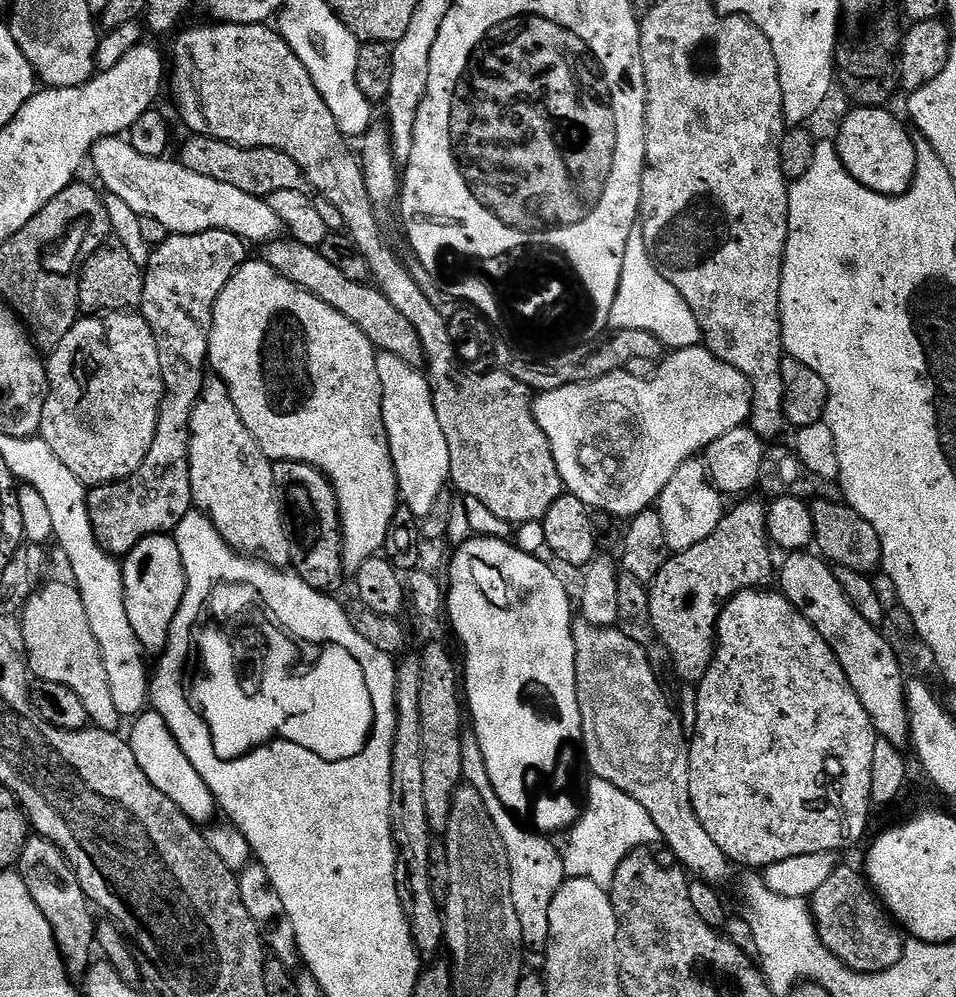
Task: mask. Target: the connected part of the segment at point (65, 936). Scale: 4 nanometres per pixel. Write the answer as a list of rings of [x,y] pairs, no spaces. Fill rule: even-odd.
[[[29,835],[26,846],[20,855],[18,871],[21,878],[26,882],[26,890],[30,890],[30,898],[38,902],[38,910],[46,914],[46,922],[54,930],[56,945],[60,951],[60,956],[64,960],[64,965],[73,981],[83,981],[88,974],[88,969],[94,963],[92,952],[96,945],[97,917],[92,917],[94,913],[93,905],[88,899],[88,895],[82,890],[78,882],[76,872],[68,859],[62,854],[54,842],[50,842],[45,836]]]

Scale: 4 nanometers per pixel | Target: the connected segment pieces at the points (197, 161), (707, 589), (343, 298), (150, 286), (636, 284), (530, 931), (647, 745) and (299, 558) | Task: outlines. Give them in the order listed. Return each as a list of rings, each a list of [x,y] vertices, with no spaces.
[[[192,134],[187,138],[189,140],[180,148],[178,162],[186,166],[186,170],[194,170],[194,174],[206,174],[218,182],[226,182],[226,186],[238,186],[238,190],[246,190],[246,194],[265,198],[280,188],[309,191],[308,179],[302,174],[298,162],[290,158],[290,154],[273,148],[237,148],[235,144],[216,140],[213,136]]]
[[[744,498],[725,511],[722,522],[718,522],[718,530],[714,530],[714,534],[710,534],[710,538],[706,538],[702,542],[698,542],[698,546],[690,546],[690,550],[682,550],[681,552],[669,555],[668,561],[662,566],[662,570],[658,570],[658,574],[652,580],[648,588],[648,597],[650,598],[650,618],[652,619],[652,628],[656,631],[656,640],[659,643],[664,643],[668,647],[668,652],[672,655],[672,660],[676,663],[676,668],[680,671],[680,676],[686,683],[692,684],[691,686],[699,685],[700,679],[706,674],[706,670],[712,665],[712,657],[716,655],[716,623],[720,621],[720,615],[724,609],[724,605],[729,600],[733,600],[739,592],[750,592],[753,590],[763,589],[765,586],[771,585],[774,580],[774,564],[772,568],[772,552],[774,553],[773,545],[770,543],[768,535],[768,509],[765,501],[748,500],[752,498]]]
[[[277,238],[269,240],[262,248],[262,259],[269,264],[282,278],[294,282],[307,292],[313,292],[326,306],[334,306],[338,314],[350,318],[366,338],[377,350],[394,354],[394,358],[402,358],[411,368],[423,369],[424,351],[422,342],[418,338],[418,330],[410,326],[410,322],[399,310],[394,310],[390,298],[386,298],[380,289],[371,283],[350,282],[346,274],[341,274],[337,268],[326,258],[322,258],[319,248],[304,246],[302,242],[291,238]]]
[[[221,228],[206,230],[198,234],[172,234],[166,242],[151,249],[148,263],[144,268],[144,289],[139,311],[154,334],[154,342],[158,342],[158,354],[164,379],[164,397],[160,403],[160,413],[156,423],[154,442],[150,446],[150,454],[138,466],[133,476],[124,480],[115,480],[112,484],[97,484],[88,492],[88,513],[90,526],[94,526],[94,538],[111,556],[123,558],[127,556],[142,538],[172,534],[182,518],[193,511],[192,491],[190,490],[190,470],[188,466],[188,443],[190,434],[190,414],[200,400],[200,392],[204,389],[206,365],[208,364],[208,339],[212,329],[212,311],[216,305],[218,294],[230,282],[230,278],[249,259],[249,245],[240,236],[230,234]]]
[[[643,227],[630,230],[630,242],[626,242],[626,258],[622,258],[618,298],[614,298],[614,310],[610,310],[608,323],[616,330],[646,330],[662,341],[668,350],[695,348],[701,343],[700,327],[698,318],[694,318],[694,310],[690,310],[686,298],[678,294],[676,287],[662,278],[648,256]]]
[[[465,731],[460,741],[462,742],[462,774],[467,787],[478,790],[478,794],[482,794],[482,802],[486,810],[490,818],[494,818],[494,826],[498,826],[498,834],[502,834],[502,842],[506,842],[506,854],[510,862],[510,890],[514,894],[514,910],[518,910],[518,922],[522,922],[525,945],[529,949],[543,949],[547,945],[550,934],[550,902],[554,902],[554,894],[558,894],[566,879],[561,849],[559,847],[556,849],[548,841],[551,839],[547,835],[525,827],[504,805],[502,798],[498,798],[494,790],[494,782],[490,782],[490,774],[482,758],[482,746],[475,732]]]
[[[583,618],[573,623],[572,633],[576,651],[576,693],[584,727],[582,756],[585,761],[588,759],[591,775],[613,783],[630,798],[634,798],[654,820],[654,825],[660,831],[661,841],[674,852],[679,863],[693,877],[702,879],[707,884],[720,886],[728,876],[730,862],[726,854],[722,854],[722,850],[714,846],[714,838],[706,834],[706,826],[702,826],[698,822],[698,814],[694,814],[694,806],[690,802],[688,773],[690,740],[680,721],[679,711],[673,705],[672,708],[668,705],[668,700],[656,681],[656,672],[648,661],[649,649],[637,640],[630,639],[619,627],[599,628]]]
[[[278,460],[272,465],[276,500],[280,503],[280,517],[284,519],[284,529],[290,542],[292,555],[291,567],[297,576],[319,592],[335,593],[335,588],[346,579],[344,570],[344,535],[340,533],[340,507],[336,501],[336,491],[332,483],[319,468],[294,462],[293,460]]]

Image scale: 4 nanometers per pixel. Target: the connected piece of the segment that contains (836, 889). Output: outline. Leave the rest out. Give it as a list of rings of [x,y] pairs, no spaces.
[[[837,866],[826,878],[826,882],[810,897],[812,916],[816,920],[820,940],[844,965],[856,972],[885,972],[902,958],[906,936],[900,925],[888,915],[887,908],[880,903],[867,879],[859,871],[857,872],[852,868]]]

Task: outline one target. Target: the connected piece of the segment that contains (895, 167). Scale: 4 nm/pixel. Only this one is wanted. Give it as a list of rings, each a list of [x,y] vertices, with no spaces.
[[[884,106],[853,107],[853,112],[840,124],[840,137],[834,141],[836,153],[844,171],[872,192],[885,198],[900,196],[908,191],[916,173],[916,140],[903,128]]]

